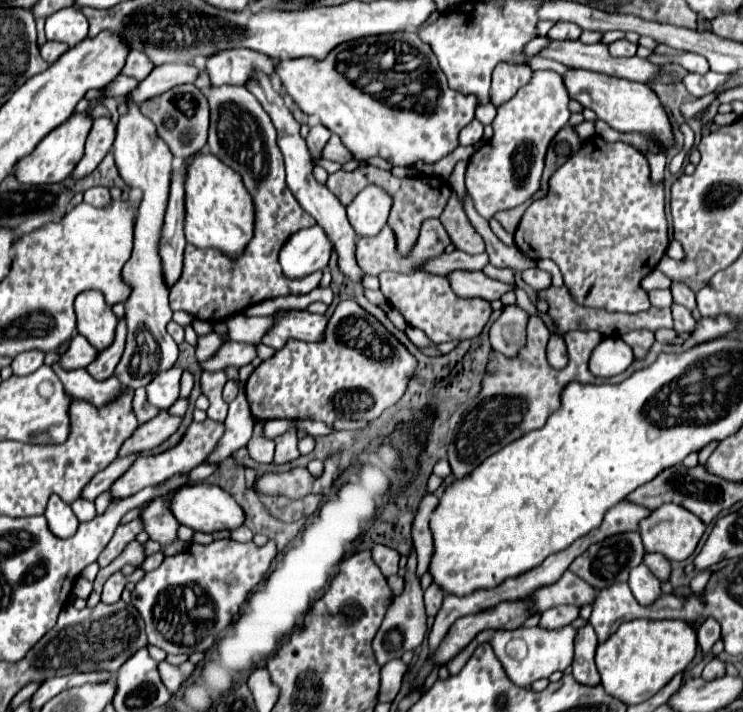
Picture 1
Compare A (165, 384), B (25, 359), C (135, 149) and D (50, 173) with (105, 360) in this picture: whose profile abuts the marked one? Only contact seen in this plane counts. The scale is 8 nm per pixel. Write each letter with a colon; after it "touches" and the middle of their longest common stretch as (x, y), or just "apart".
A: apart
B: apart
C: touches (124, 345)
D: apart

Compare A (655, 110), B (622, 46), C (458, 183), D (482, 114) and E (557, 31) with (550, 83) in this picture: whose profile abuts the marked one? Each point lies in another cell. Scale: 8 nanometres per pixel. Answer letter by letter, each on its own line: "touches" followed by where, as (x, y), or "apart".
A: touches (566, 88)
B: apart
C: touches (465, 177)
D: touches (495, 116)
E: apart

